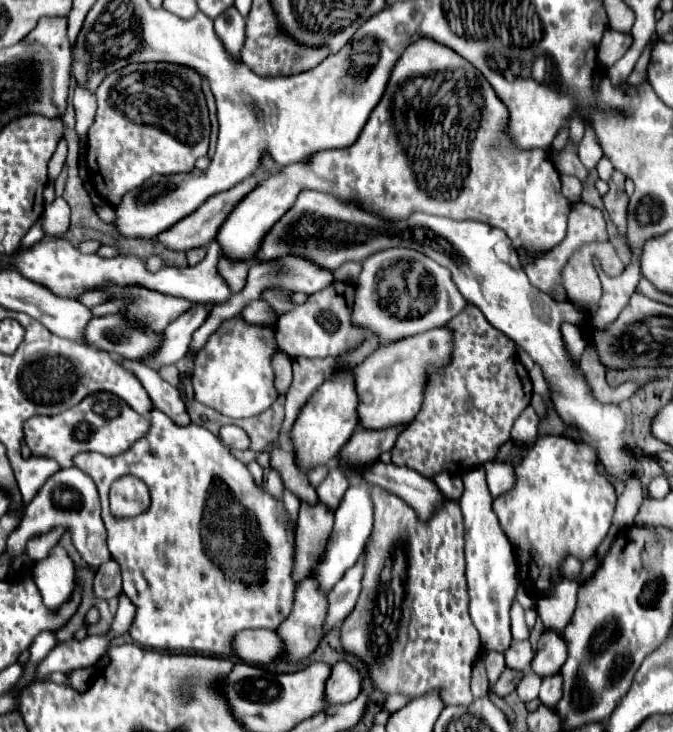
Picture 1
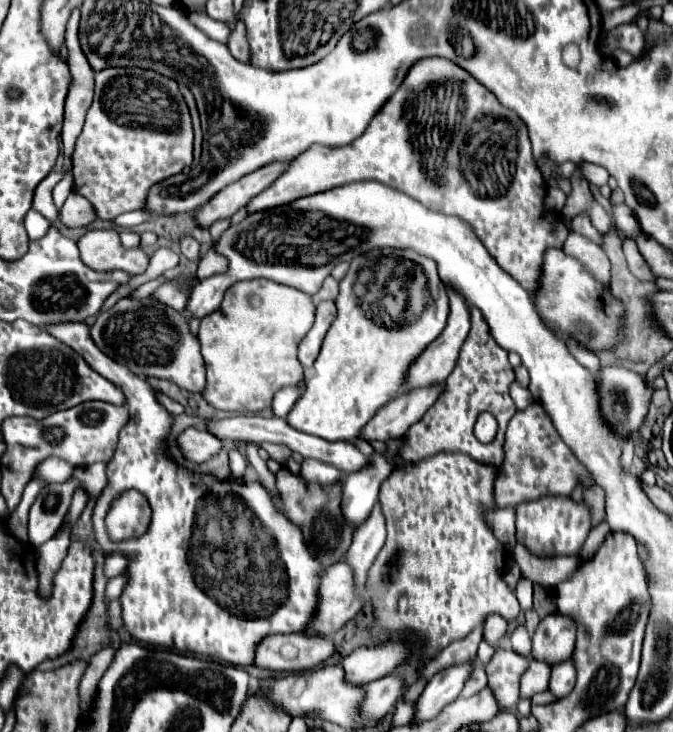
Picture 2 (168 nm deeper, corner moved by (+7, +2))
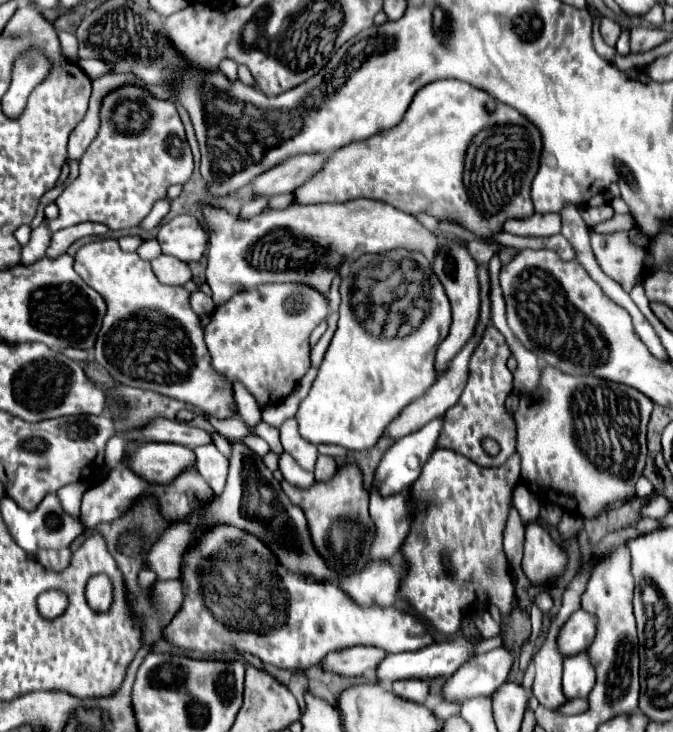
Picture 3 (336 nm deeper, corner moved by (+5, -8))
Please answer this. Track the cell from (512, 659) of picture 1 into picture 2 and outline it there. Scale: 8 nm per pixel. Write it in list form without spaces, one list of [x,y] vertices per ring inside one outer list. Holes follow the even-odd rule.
[[[500,650],[486,664],[488,688],[498,704],[500,712],[510,712],[520,700],[520,676],[526,672],[530,658],[524,658],[512,650]]]

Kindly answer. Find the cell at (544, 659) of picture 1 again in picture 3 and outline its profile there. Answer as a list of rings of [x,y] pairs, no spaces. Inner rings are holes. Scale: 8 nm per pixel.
[[[576,610],[560,628],[560,638],[556,644],[560,648],[560,656],[576,656],[576,652],[584,652],[596,634],[596,618],[584,610]]]

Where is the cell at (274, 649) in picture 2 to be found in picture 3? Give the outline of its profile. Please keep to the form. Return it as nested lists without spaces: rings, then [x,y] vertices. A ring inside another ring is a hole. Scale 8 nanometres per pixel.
[[[352,646],[344,650],[334,650],[320,662],[324,672],[334,672],[338,676],[362,676],[366,670],[374,670],[386,652],[374,646]]]

